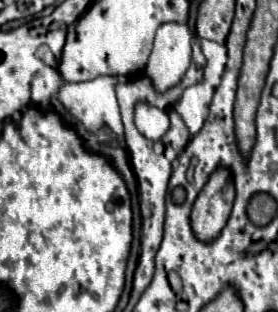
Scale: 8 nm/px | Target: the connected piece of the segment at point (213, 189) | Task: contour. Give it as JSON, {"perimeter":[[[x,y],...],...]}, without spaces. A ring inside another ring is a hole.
{"perimeter":[[[219,168],[203,186],[191,208],[191,228],[201,242],[213,242],[221,234],[229,220],[233,198],[231,174]]]}

